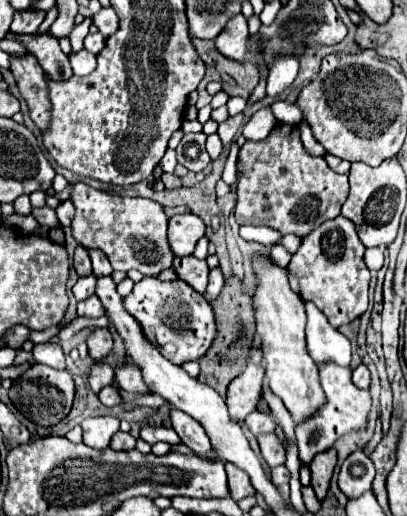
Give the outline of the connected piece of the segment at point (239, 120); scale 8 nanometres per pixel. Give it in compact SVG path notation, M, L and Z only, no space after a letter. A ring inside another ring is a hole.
M240 113L234 117L229 117L225 123L220 123L217 129L217 133L224 145L231 143L233 136L243 125L245 119L244 113Z

